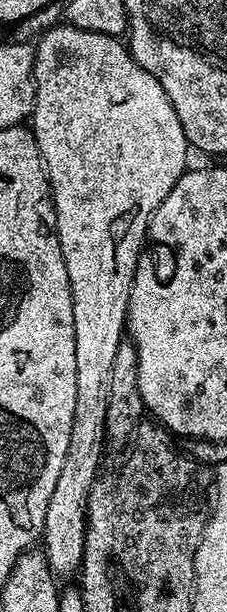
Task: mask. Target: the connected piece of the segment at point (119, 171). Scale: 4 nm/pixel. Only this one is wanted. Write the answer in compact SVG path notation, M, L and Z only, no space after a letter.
M70 24L55 26L43 34L43 39L35 46L35 110L30 116L29 126L37 140L39 154L43 158L43 167L47 170L47 178L51 181L51 199L55 202L55 223L57 236L61 240L61 256L65 256L65 272L69 272L69 284L73 296L73 336L77 348L77 405L73 407L73 432L69 432L69 452L65 452L65 464L61 467L61 476L57 476L57 485L53 488L53 496L49 500L49 508L45 508L45 524L41 535L41 549L47 555L51 573L56 576L71 574L83 565L85 552L85 532L87 531L87 501L91 490L95 487L99 474L99 461L103 458L105 447L105 416L109 406L109 376L113 372L113 360L117 356L117 348L125 340L127 326L127 309L129 308L129 292L133 288L135 269L139 263L139 255L147 242L147 223L151 214L169 196L173 184L188 169L187 150L189 143L181 128L181 120L177 120L177 112L173 112L173 104L169 96L165 96L165 88L137 60L133 60L130 49L123 46L113 34L102 34L85 28L77 28Z

